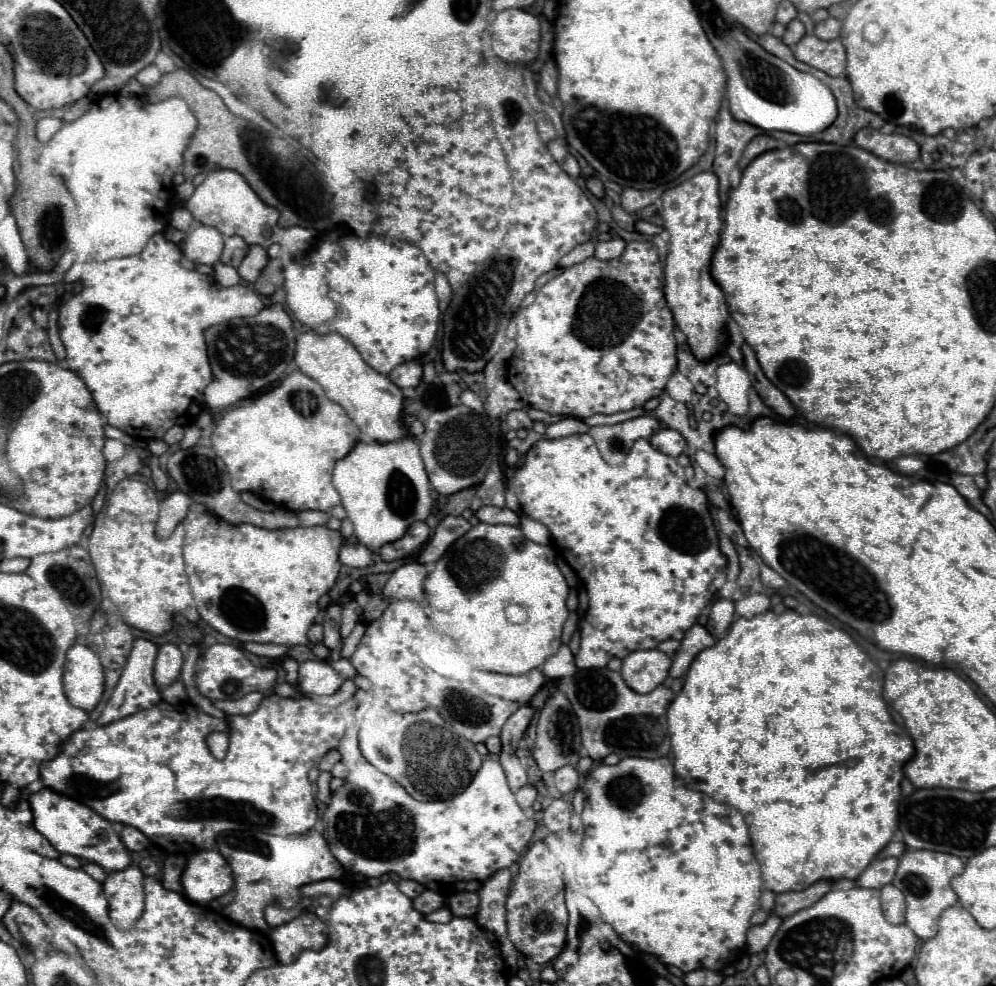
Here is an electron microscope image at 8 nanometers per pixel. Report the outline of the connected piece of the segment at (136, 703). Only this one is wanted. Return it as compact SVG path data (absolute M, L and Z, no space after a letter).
M136 639L134 641L134 647L130 651L130 657L128 657L128 663L124 667L124 673L110 697L110 701L106 703L102 715L98 717L98 725L108 725L112 721L118 721L118 719L124 719L132 713L138 713L142 709L150 709L154 707L156 703L160 703L160 691L158 687L154 685L154 677L152 677L152 671L154 671L154 661L156 661L156 653L158 653L158 647L148 641L148 639Z

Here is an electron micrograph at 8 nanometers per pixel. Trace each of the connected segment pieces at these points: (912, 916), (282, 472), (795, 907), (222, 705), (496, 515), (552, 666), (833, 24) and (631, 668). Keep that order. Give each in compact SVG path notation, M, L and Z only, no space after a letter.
M908 849L900 857L900 865L894 877L894 885L906 895L906 925L920 937L920 939L932 939L936 935L938 917L944 909L954 907L958 903L958 895L952 891L950 881L952 877L960 875L964 871L964 861L950 853L940 851L920 851L920 849Z
M294 371L292 375L284 377L276 387L262 393L252 403L222 411L212 433L212 447L226 463L234 491L250 491L276 505L290 505L296 511L330 511L332 507L340 505L340 495L332 485L332 469L336 461L346 457L358 441L360 431L346 411L338 403L332 403L324 395L324 389L302 371Z
M818 881L814 885L810 885L804 891L790 891L790 893L780 893L776 895L776 905L772 909L772 915L776 917L788 917L804 907L810 907L812 903L816 903L822 895L826 895L830 891L832 883L830 881Z
M254 691L236 701L214 701L214 707L224 711L226 715L250 715L260 705L260 699L264 699L264 695Z
M480 507L476 517L484 523L506 523L506 525L520 525L520 517L514 511L500 509L500 507Z
M562 645L560 651L556 655L552 655L544 665L542 665L542 673L548 679L562 679L562 677L572 677L578 671L576 663L574 663L574 655L570 651L568 645Z
M828 17L826 21L816 23L816 27L814 27L814 35L820 37L820 39L824 39L824 41L838 39L838 35L840 35L840 27L842 27L842 23L840 23L838 19Z
M658 649L632 651L628 657L624 657L620 673L626 685L636 693L650 693L666 681L670 665L672 659Z

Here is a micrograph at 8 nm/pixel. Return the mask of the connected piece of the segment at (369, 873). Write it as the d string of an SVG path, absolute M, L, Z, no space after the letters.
M346 733L340 739L338 751L342 753L342 763L348 767L350 773L346 777L346 783L334 791L322 821L326 827L324 835L330 845L330 851L348 873L358 873L362 877L380 877L384 873L396 873L400 877L418 881L436 893L452 893L458 889L476 891L480 883L486 881L494 871L510 867L532 839L536 821L524 817L498 761L484 759L480 771L476 773L476 779L472 779L472 783L452 799L416 801L406 793L400 783L374 769L362 757L356 733Z

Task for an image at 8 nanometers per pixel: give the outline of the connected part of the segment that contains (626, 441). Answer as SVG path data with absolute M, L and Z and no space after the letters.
M640 415L610 427L590 427L588 433L594 439L602 459L608 465L620 465L636 439L650 439L658 429L660 421L654 415Z

